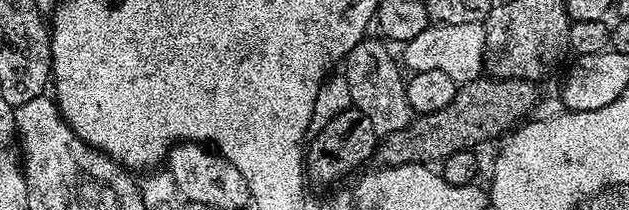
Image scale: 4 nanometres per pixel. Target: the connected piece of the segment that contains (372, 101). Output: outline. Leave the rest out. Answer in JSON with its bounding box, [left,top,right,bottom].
[343,36,415,136]

